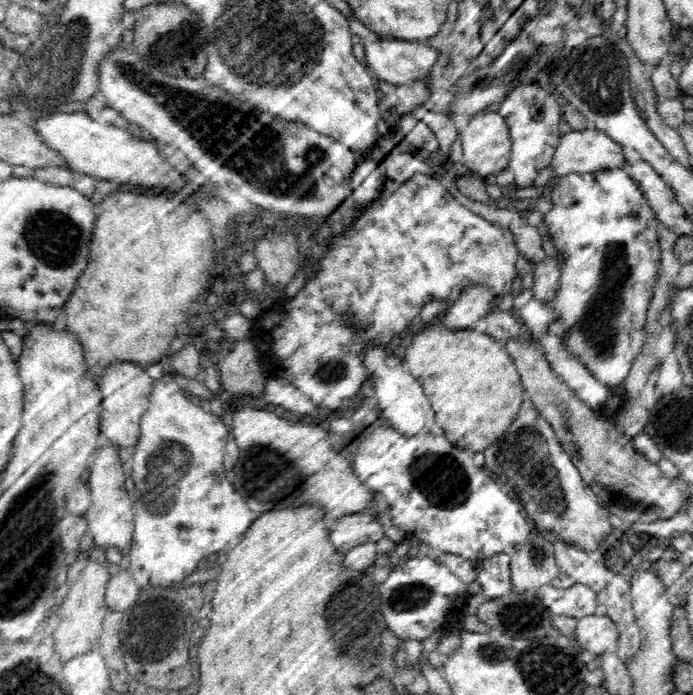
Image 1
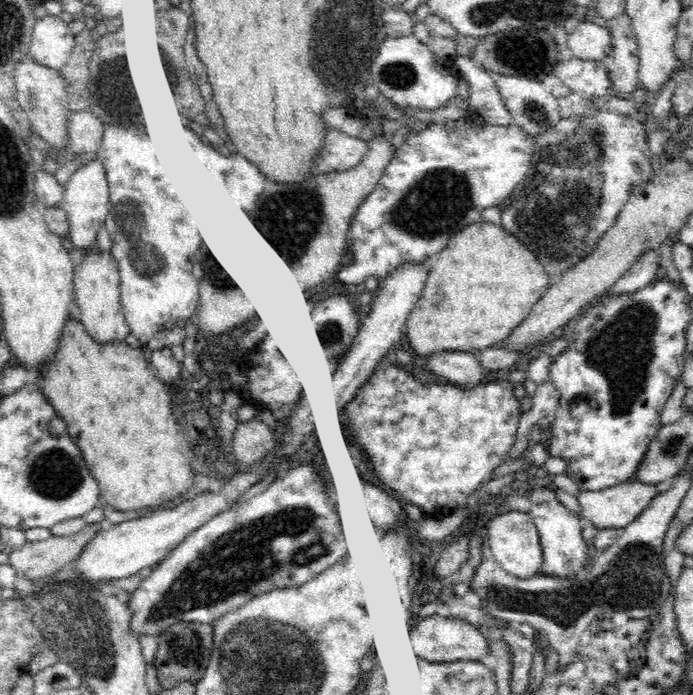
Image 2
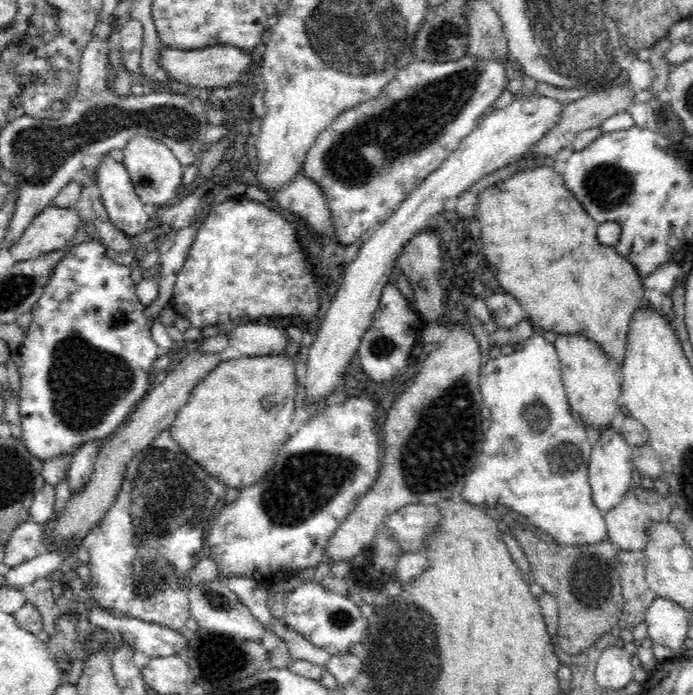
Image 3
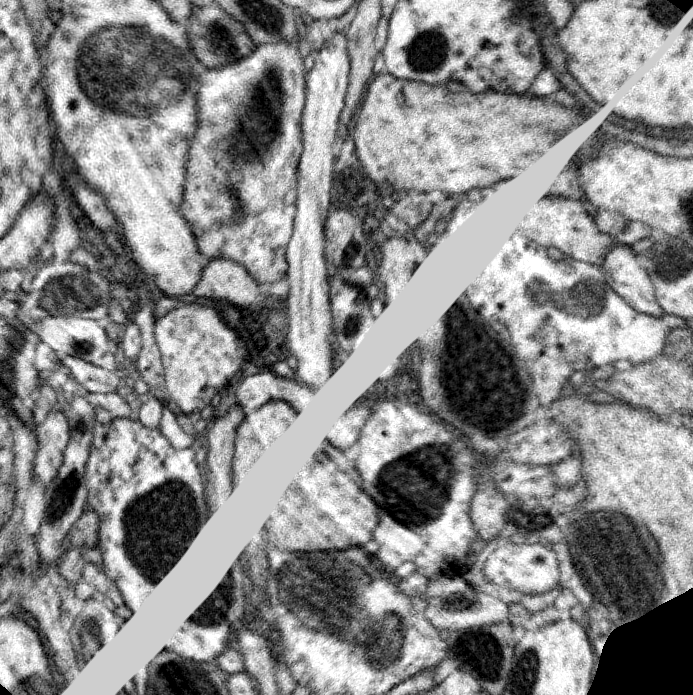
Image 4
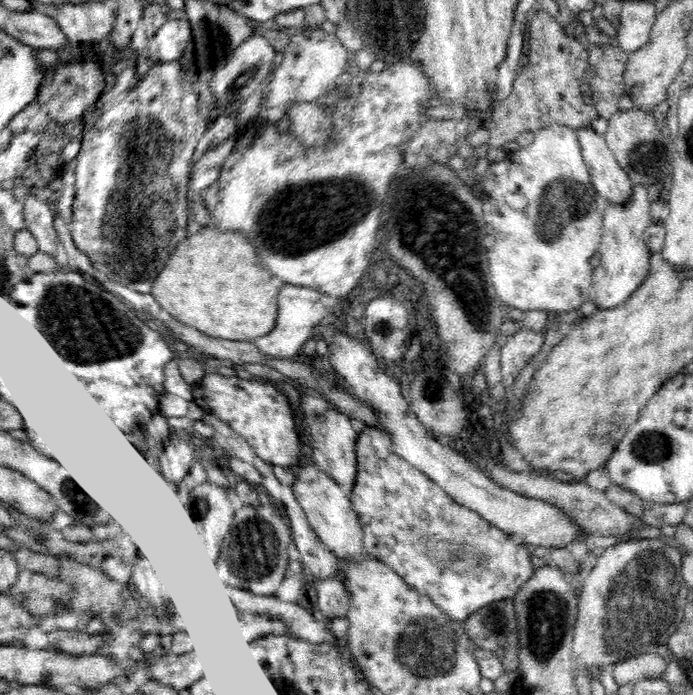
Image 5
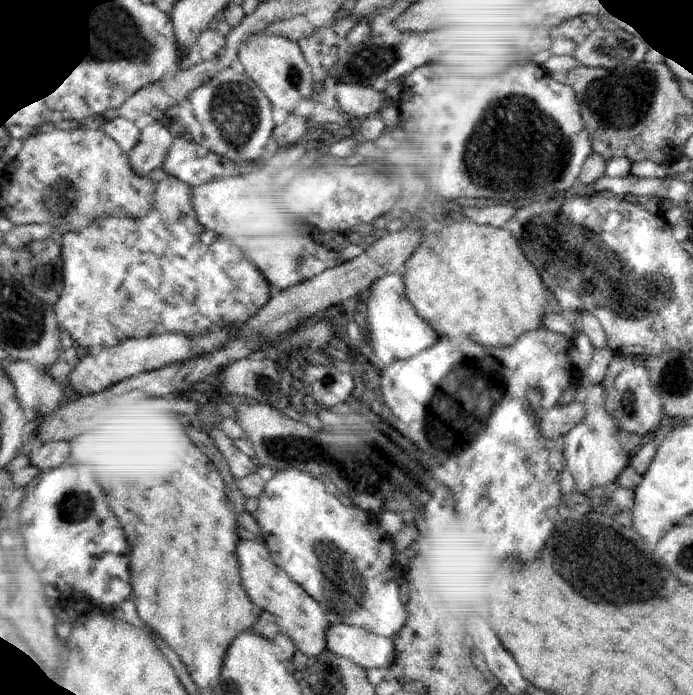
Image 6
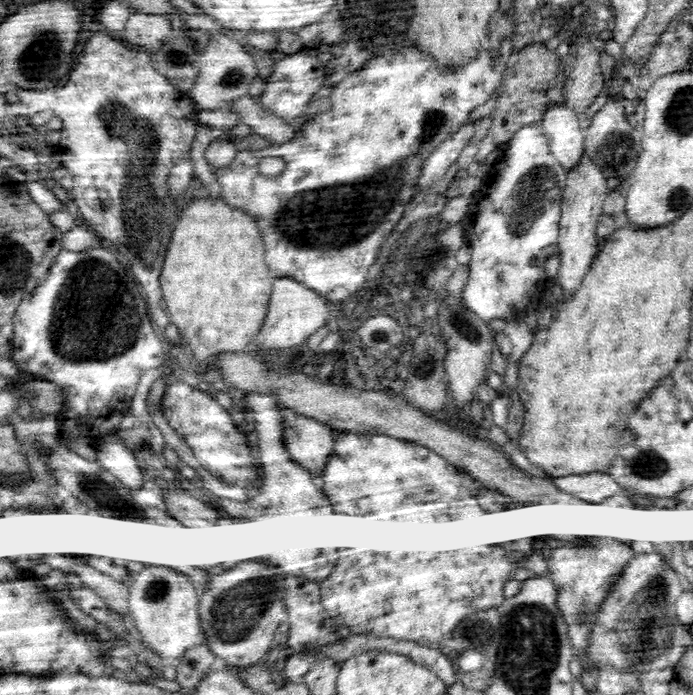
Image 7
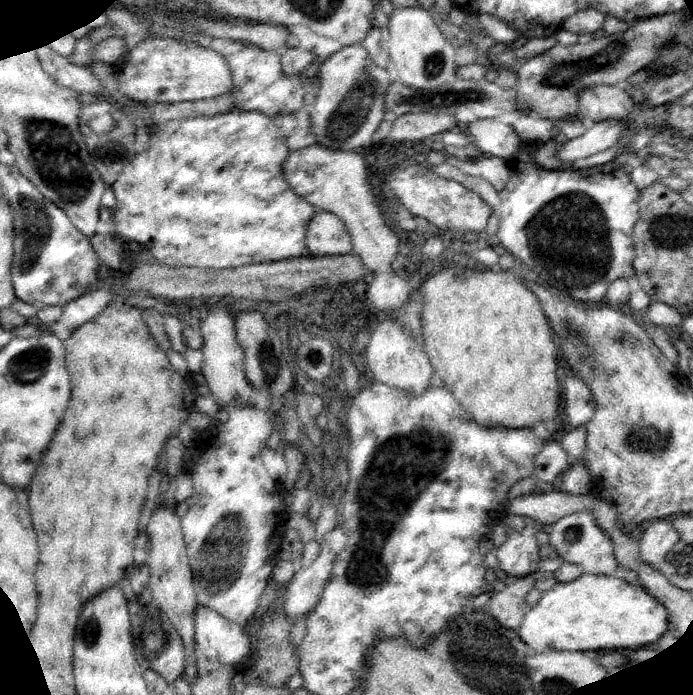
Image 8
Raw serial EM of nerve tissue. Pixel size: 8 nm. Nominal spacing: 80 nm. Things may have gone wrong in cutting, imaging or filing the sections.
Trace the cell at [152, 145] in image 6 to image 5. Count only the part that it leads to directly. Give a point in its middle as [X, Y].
[333, 599]

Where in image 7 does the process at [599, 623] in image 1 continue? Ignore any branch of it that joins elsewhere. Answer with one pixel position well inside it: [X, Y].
[144, 31]

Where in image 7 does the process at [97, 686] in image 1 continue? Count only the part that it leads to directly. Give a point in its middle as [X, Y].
[629, 0]

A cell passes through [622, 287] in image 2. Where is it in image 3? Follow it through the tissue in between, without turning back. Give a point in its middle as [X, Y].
[84, 457]

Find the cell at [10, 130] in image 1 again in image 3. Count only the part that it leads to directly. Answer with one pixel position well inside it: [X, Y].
[590, 111]

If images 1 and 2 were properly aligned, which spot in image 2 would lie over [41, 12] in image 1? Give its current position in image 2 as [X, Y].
[72, 682]

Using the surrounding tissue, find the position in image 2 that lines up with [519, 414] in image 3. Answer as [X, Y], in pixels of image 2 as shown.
[165, 264]

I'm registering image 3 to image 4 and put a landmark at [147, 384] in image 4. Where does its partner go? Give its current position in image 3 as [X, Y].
[166, 257]

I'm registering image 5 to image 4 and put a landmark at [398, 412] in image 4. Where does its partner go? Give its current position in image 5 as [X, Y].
[355, 268]

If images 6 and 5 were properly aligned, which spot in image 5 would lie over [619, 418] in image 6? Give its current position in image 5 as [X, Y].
[270, 67]

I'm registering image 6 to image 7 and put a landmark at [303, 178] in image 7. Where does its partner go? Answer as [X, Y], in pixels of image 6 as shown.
[507, 411]

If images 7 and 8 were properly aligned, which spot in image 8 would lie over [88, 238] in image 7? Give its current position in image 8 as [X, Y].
[615, 297]

